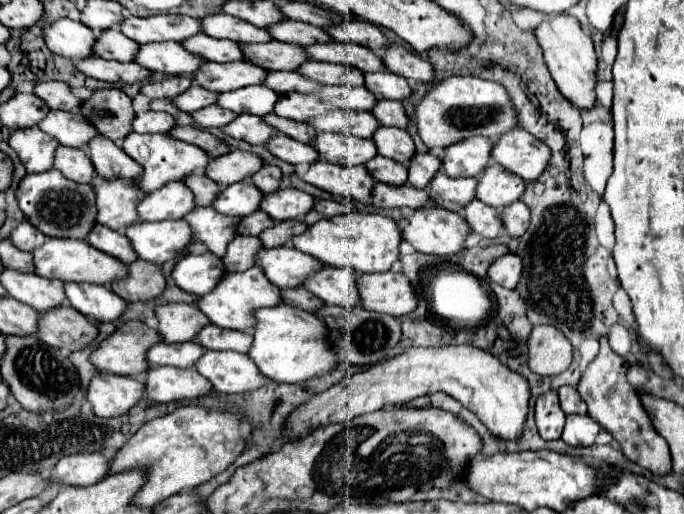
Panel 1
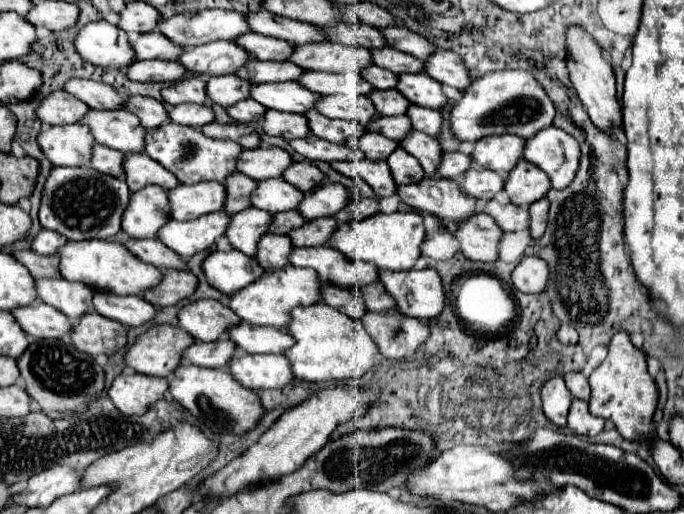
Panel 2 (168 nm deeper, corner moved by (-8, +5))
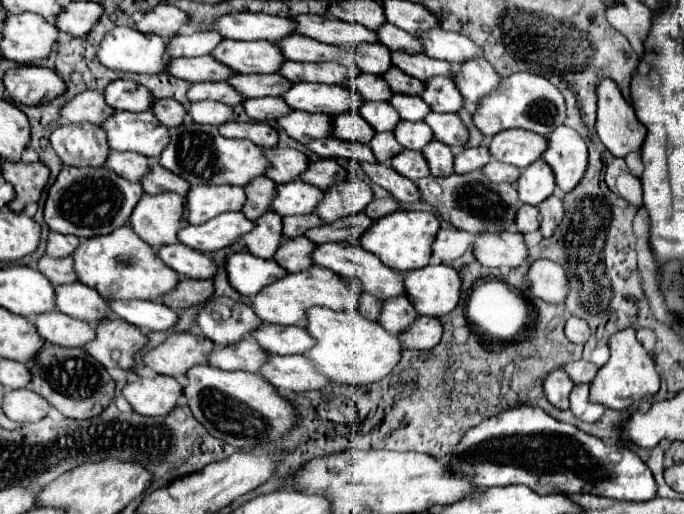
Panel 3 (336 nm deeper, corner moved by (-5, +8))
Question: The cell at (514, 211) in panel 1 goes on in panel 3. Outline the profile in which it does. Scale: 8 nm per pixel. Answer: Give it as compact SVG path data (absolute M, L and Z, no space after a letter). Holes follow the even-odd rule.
M549 196L547 200L543 200L539 206L539 214L541 214L541 234L543 238L549 238L555 230L555 226L561 222L563 218L563 210L561 210L561 198L559 196Z

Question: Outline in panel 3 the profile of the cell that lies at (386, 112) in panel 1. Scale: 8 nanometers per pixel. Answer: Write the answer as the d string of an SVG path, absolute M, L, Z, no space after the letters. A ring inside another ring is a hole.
M429 112L423 120L431 130L435 140L447 144L447 146L457 146L463 148L463 144L467 142L469 134L467 128L463 126L461 118L457 114L439 114L439 112Z

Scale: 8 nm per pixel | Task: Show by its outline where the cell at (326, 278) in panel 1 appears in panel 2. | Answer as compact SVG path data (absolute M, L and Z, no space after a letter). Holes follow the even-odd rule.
M382 283L366 285L366 287L360 291L360 295L364 297L368 311L382 311L382 313L384 313L384 311L390 311L390 309L398 311L396 301L390 297L390 293L386 291L386 287L384 287Z

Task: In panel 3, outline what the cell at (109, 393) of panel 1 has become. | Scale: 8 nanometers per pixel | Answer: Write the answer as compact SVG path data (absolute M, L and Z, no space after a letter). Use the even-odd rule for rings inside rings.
M171 376L137 378L123 388L123 398L143 416L163 416L177 404L181 388L183 386Z

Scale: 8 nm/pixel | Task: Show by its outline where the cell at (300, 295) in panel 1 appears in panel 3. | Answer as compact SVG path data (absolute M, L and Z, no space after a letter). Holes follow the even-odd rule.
M367 292L359 296L359 314L367 320L377 320L379 318L379 300Z

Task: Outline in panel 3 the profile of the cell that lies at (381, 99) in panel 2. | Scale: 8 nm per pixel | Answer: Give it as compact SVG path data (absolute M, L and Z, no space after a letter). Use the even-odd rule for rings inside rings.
M393 94L389 104L399 112L401 120L411 120L411 122L417 122L417 120L423 120L431 108L419 98L419 96L407 96L407 94Z

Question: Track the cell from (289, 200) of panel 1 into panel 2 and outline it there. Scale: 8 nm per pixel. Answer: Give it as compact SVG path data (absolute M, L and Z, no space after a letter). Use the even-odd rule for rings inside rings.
M322 183L318 189L306 193L298 211L308 221L318 217L332 217L346 207L346 201L350 201L350 193L344 185Z

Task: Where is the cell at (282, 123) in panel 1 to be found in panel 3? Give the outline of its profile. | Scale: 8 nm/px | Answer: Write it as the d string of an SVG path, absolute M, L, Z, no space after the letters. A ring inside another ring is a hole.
M343 112L343 114L333 116L331 136L335 136L335 138L367 144L371 140L371 134L375 134L371 130L371 126L367 126L367 122L363 118L359 118L359 114L355 114L355 112Z

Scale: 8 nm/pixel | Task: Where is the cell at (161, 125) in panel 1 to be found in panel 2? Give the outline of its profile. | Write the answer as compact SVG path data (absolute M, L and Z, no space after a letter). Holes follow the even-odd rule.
M182 103L170 109L170 121L180 123L180 125L190 125L190 127L202 127L214 121L214 111L208 105Z

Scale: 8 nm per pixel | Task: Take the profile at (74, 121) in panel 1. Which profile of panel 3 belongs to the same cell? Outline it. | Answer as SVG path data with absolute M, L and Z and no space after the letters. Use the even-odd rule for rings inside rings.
M115 112L101 128L107 134L111 150L131 150L147 158L155 158L167 146L169 130L159 126L153 114L147 112Z

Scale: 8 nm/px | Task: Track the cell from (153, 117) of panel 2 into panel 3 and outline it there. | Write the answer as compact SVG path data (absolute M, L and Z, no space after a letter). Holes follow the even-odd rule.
M159 98L151 104L151 112L155 114L155 118L159 120L159 124L167 126L167 128L175 128L183 122L183 118L187 116L185 106L171 100L171 98Z

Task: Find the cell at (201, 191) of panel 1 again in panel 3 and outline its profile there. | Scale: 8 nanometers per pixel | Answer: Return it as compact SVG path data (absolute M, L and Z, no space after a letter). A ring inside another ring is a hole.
M257 176L245 186L245 194L247 194L247 200L241 212L249 220L255 220L259 218L259 214L265 214L267 210L271 210L271 194L275 194L275 182L271 182L265 176Z

